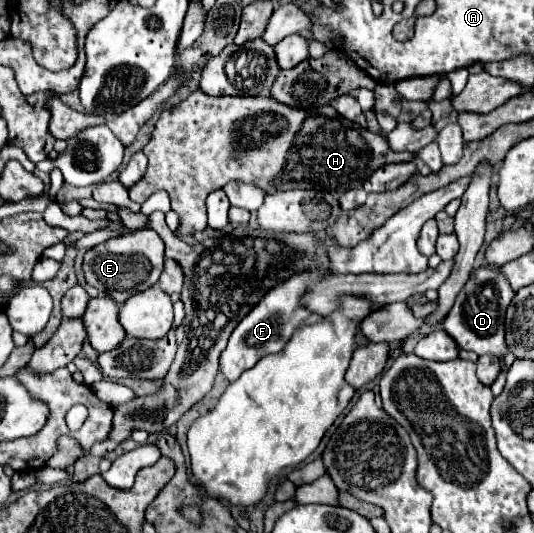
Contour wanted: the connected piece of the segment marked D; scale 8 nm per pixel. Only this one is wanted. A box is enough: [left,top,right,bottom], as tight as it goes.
[442,265,514,395]

